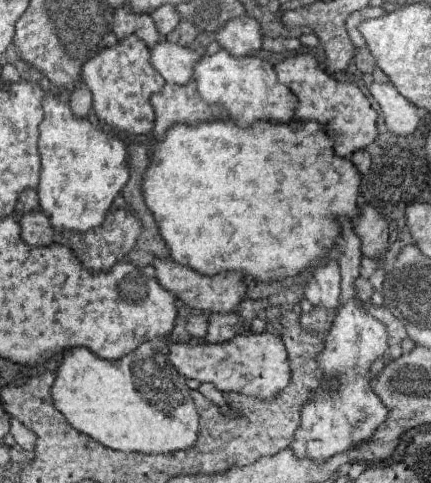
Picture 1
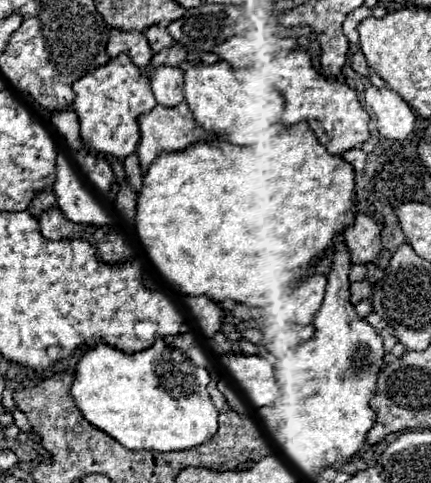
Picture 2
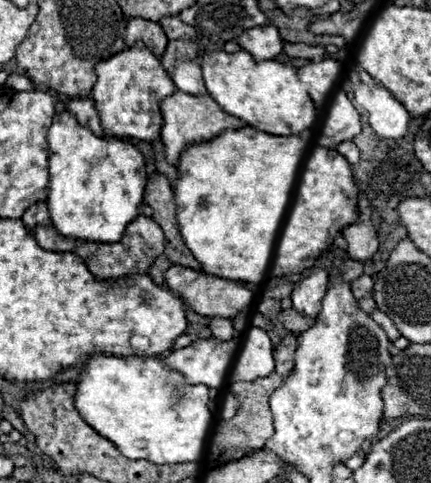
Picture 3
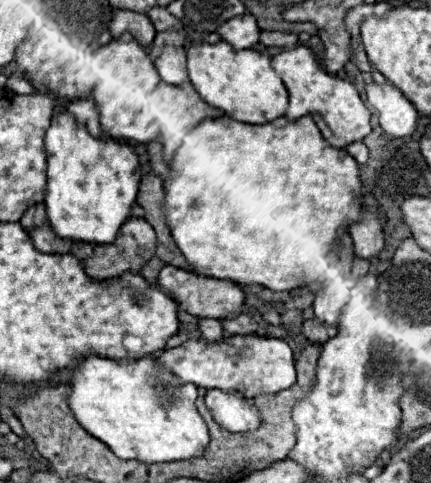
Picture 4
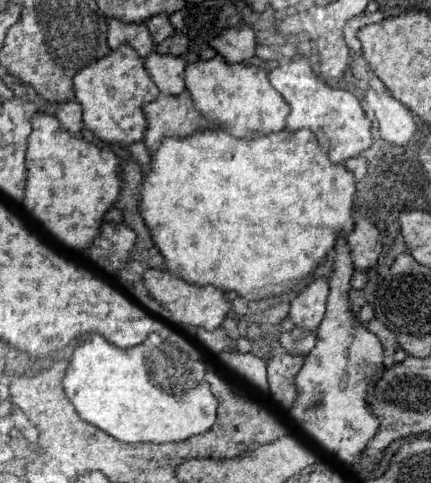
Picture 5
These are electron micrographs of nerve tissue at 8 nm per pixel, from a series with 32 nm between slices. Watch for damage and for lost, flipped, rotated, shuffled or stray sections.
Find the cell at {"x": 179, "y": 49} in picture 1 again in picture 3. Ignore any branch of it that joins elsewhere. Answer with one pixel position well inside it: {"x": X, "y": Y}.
{"x": 187, "y": 76}

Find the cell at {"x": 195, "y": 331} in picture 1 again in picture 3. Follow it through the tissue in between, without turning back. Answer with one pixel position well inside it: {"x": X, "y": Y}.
{"x": 223, "y": 329}

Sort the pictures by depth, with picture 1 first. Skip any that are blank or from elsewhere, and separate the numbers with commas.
1, 5, 2, 4, 3

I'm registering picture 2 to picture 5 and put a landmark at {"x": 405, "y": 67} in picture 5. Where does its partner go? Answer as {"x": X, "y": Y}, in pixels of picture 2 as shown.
{"x": 403, "y": 61}

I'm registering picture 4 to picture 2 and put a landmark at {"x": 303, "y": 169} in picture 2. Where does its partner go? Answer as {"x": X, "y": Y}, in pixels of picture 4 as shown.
{"x": 308, "y": 161}

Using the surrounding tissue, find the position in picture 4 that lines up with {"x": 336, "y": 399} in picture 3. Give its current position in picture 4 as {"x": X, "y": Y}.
{"x": 356, "y": 409}

